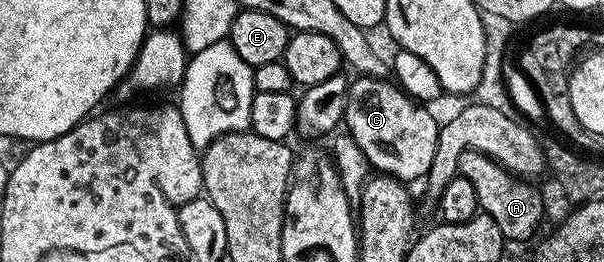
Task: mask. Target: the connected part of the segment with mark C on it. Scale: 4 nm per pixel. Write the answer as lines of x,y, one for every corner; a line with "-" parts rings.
357,77
350,82
343,120
344,130
353,138
355,145
359,145
365,155
365,162
374,172
393,175
402,181
424,180
431,169
431,161
435,161
439,119
429,112
428,106
405,94
396,82
388,83
387,80
385,77

